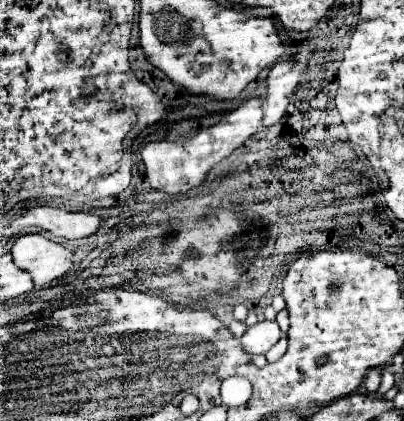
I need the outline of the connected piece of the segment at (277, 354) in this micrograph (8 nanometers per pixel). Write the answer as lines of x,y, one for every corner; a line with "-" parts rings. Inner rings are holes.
283,333
281,335
281,339
277,341
277,345
273,345
269,351
267,351
267,361
269,363
273,363
273,361
277,361
277,359
281,359
283,357
283,353
287,351
287,333

